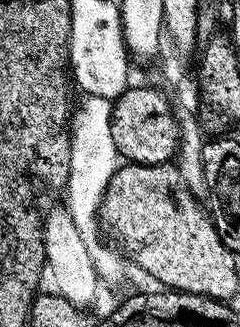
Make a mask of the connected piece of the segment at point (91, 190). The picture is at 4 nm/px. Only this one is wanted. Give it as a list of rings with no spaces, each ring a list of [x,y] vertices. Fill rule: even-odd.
[[[89,94],[84,95],[80,102],[71,118],[71,172],[67,183],[67,195],[69,194],[67,210],[77,225],[79,236],[85,241],[98,278],[107,283],[115,281],[120,276],[122,258],[116,249],[113,251],[111,247],[104,246],[97,239],[101,201],[106,188],[109,187],[111,176],[115,176],[119,165],[119,155],[111,132],[113,102]]]

